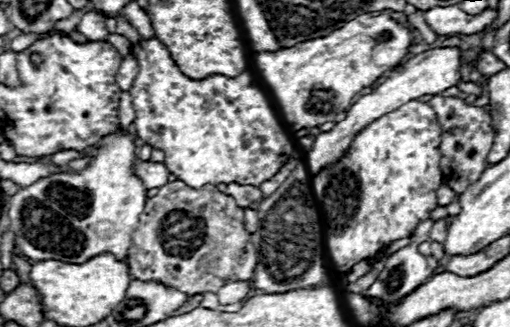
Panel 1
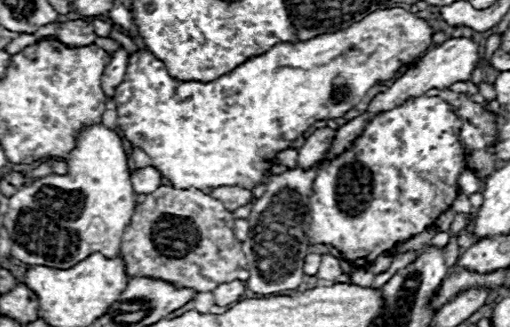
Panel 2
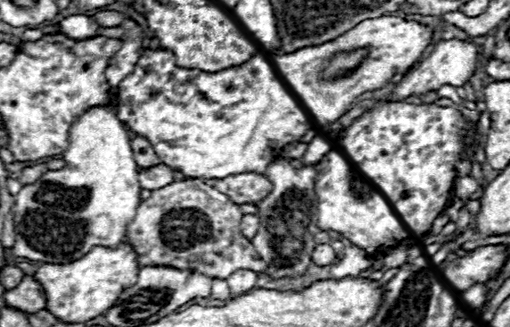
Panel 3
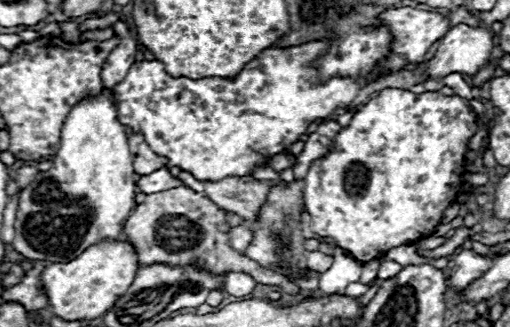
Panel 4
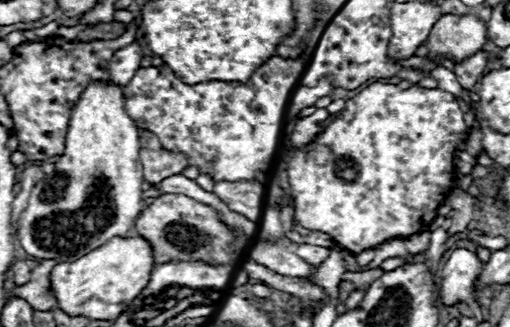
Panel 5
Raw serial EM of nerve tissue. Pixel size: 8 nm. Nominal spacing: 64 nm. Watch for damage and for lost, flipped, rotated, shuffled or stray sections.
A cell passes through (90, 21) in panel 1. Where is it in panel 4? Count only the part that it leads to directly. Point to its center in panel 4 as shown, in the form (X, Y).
(69, 31)

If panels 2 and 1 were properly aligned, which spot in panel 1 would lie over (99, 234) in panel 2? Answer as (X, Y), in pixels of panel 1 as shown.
(108, 231)

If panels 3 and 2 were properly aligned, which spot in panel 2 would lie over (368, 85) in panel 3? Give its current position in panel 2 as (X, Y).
(379, 75)

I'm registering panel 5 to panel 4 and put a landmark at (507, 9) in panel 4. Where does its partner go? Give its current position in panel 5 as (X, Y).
(494, 2)

